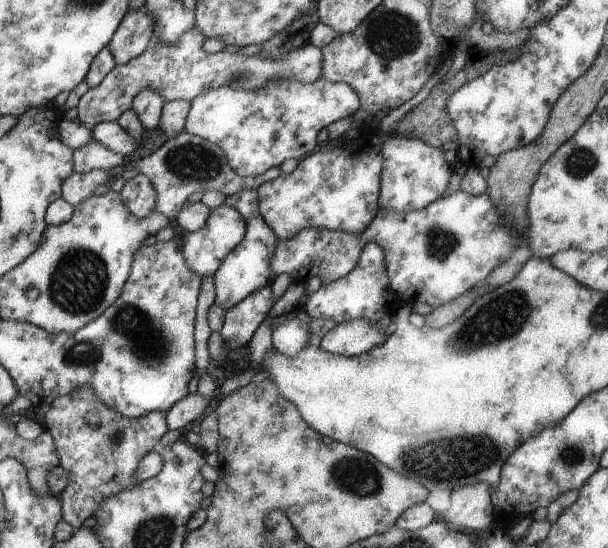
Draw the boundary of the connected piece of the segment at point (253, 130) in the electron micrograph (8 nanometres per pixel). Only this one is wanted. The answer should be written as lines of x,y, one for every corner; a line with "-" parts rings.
323,78
310,83
301,83
295,79
269,81
262,89
254,91
236,91
231,87
219,87
195,97
190,104
183,132
197,135
209,142
218,144
229,158
230,165
244,177
263,174
271,167
287,158
301,160
317,144
317,134
321,128
333,124
339,119
353,116
360,109
358,94
345,83
332,83

